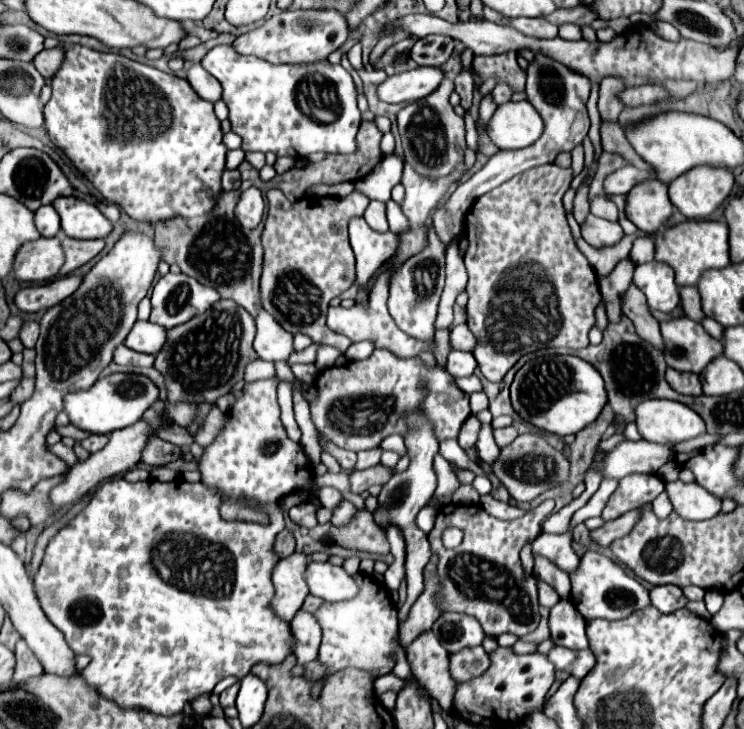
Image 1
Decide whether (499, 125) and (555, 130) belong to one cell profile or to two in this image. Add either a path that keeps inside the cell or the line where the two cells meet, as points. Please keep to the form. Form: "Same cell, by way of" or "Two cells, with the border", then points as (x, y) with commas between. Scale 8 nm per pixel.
Two cells, with the border (499, 150), (527, 148), (534, 144), (536, 140), (539, 140), (540, 136), (544, 133), (544, 121), (536, 108), (527, 99)

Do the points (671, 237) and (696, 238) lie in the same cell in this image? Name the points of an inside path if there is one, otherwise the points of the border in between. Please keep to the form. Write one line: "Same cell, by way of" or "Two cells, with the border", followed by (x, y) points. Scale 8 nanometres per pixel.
Same cell, by way of (678, 231)

